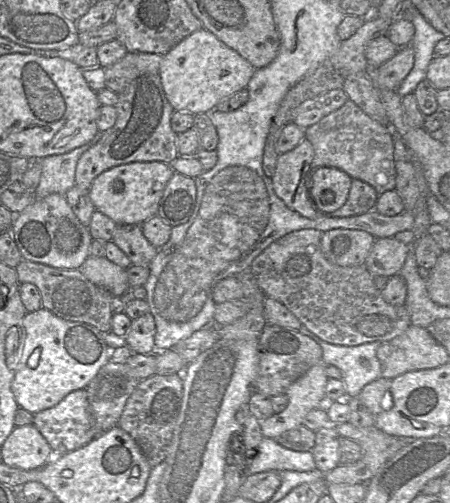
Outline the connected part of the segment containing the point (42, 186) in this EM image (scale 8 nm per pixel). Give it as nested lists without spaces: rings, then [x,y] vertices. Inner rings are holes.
[[[98,132],[86,145],[65,154],[47,156],[41,159],[42,174],[35,190],[36,198],[44,198],[53,193],[65,195],[75,185],[78,160],[100,140],[101,136],[102,133]]]

